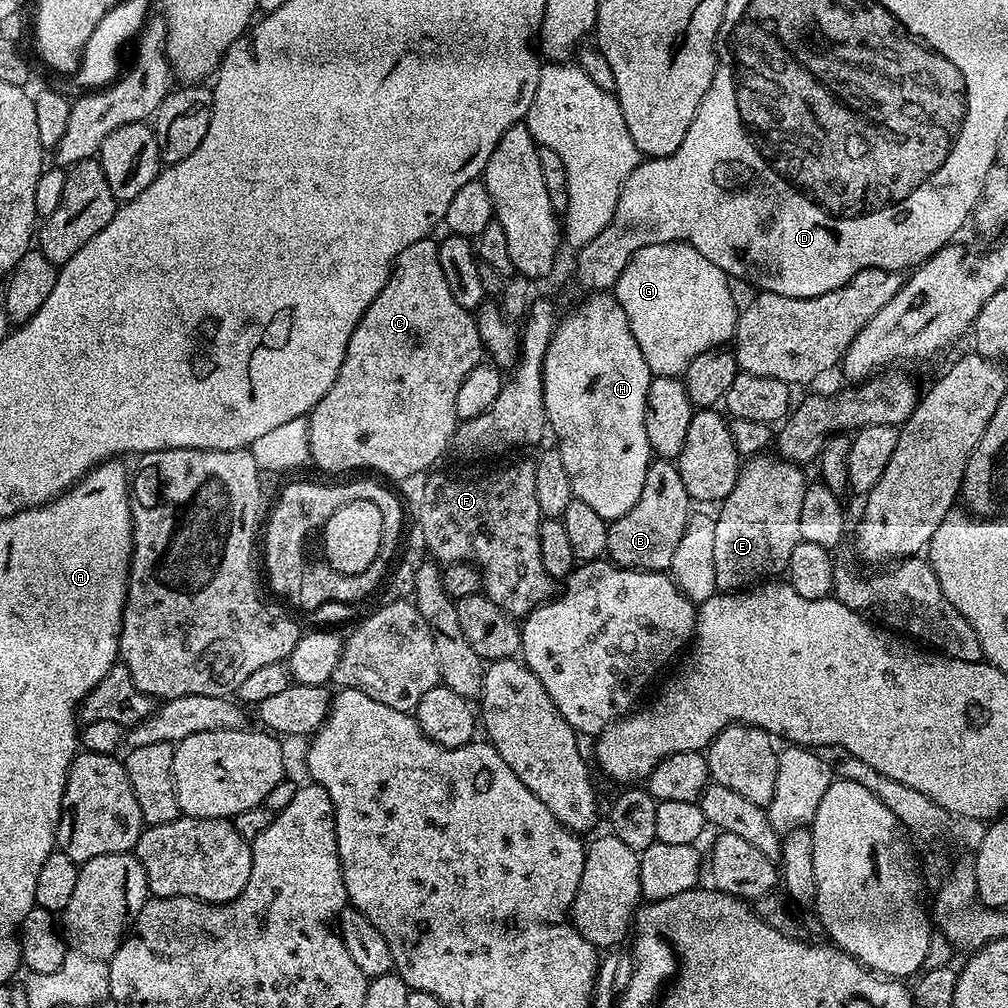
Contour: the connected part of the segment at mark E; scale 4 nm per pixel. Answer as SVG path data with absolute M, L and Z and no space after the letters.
M761 454L743 461L734 490L719 505L720 513L714 519L714 578L716 586L722 592L740 592L749 586L771 581L785 571L790 562L790 554L800 541L800 523L802 522L802 498L806 498L809 477L804 477L805 469L789 460L783 460L778 454Z

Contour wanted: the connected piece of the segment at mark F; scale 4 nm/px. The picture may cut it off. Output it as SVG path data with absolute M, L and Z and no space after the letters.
M520 460L493 472L480 472L477 476L447 476L444 472L435 472L427 477L424 501L420 504L420 536L424 539L420 540L427 555L432 555L429 557L441 565L475 564L480 569L483 595L514 618L529 616L538 606L553 599L554 577L546 574L546 566L542 566L542 549L538 547L542 517L538 498L534 495L533 461Z

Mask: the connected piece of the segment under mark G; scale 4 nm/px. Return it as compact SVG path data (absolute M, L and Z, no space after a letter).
M689 244L642 246L642 250L632 255L618 278L614 295L622 310L626 310L626 322L630 322L634 342L638 342L638 350L642 350L642 358L646 358L646 366L653 376L683 377L695 356L727 345L727 340L729 343L735 337L738 303L732 297L731 286L730 277Z

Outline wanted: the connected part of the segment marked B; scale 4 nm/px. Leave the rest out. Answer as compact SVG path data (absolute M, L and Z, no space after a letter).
M653 459L646 470L646 482L642 482L638 502L608 525L607 559L620 568L668 572L674 562L674 550L678 550L678 542L682 542L682 534L693 515L692 508L694 504L688 499L686 486L682 486L679 467L670 460Z

